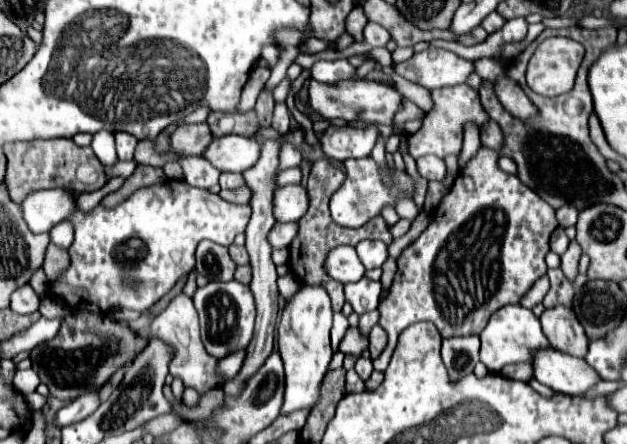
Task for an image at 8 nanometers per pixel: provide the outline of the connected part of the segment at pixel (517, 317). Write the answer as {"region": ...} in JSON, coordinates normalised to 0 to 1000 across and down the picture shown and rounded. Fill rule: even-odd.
{"region":[[[807,687],[804,696],[794,696],[781,714],[772,745],[766,750],[766,764],[769,764],[766,813],[778,827],[781,840],[797,840],[801,827],[817,818],[848,818],[852,791],[877,782],[874,764],[864,750],[858,714],[845,696],[836,696],[833,687]]]}

